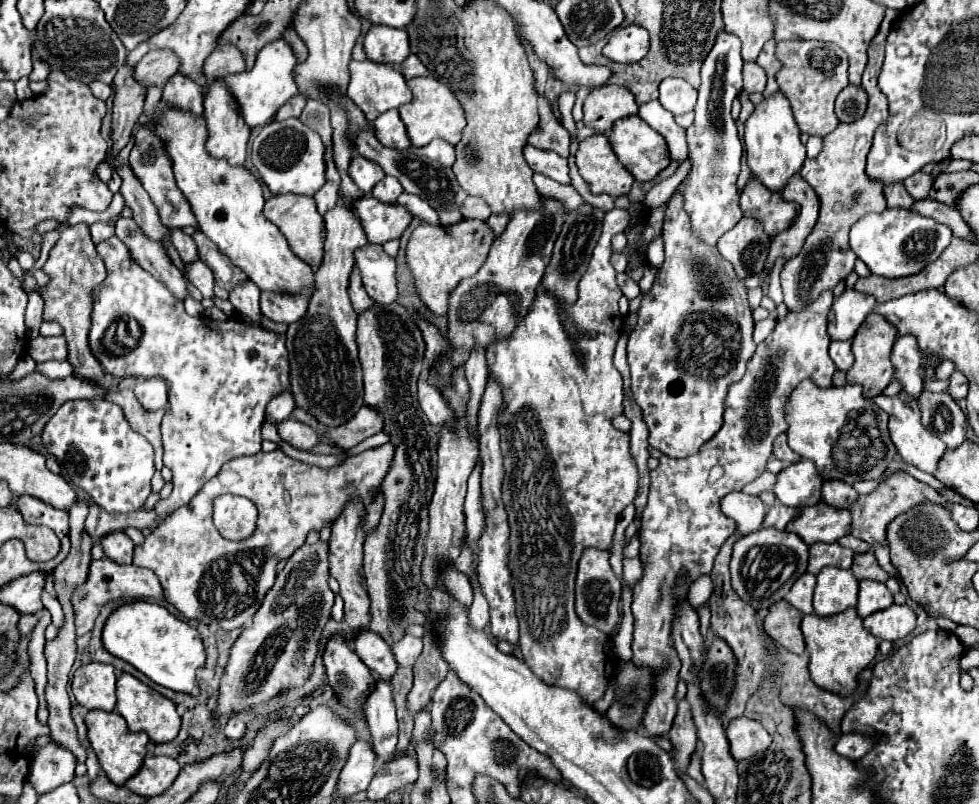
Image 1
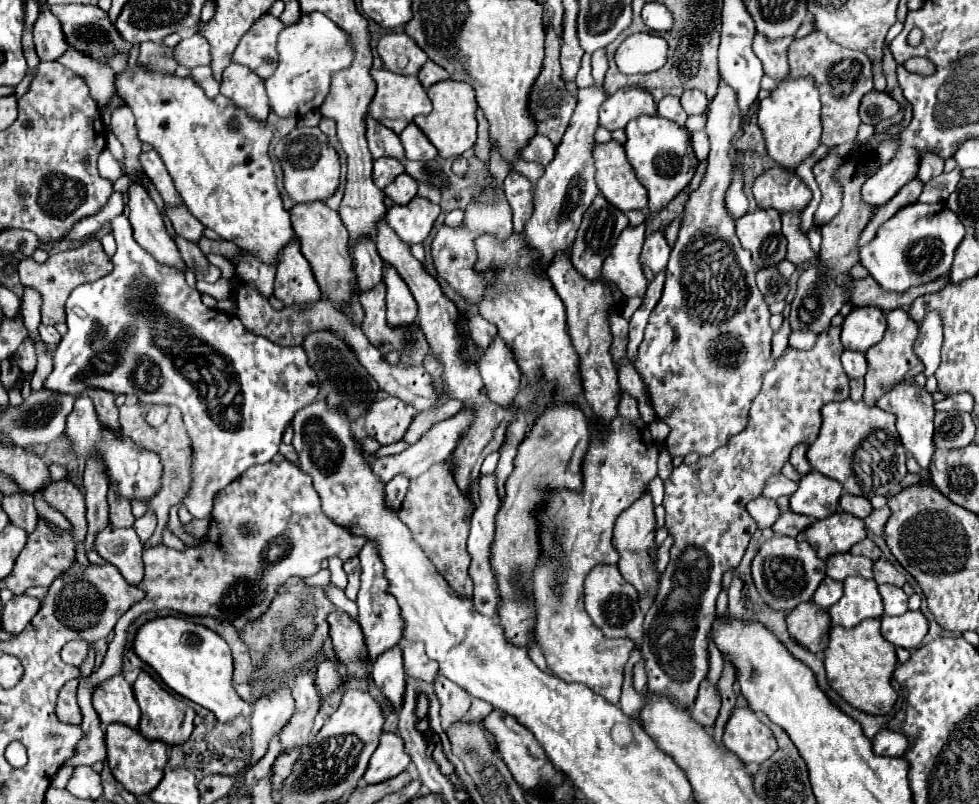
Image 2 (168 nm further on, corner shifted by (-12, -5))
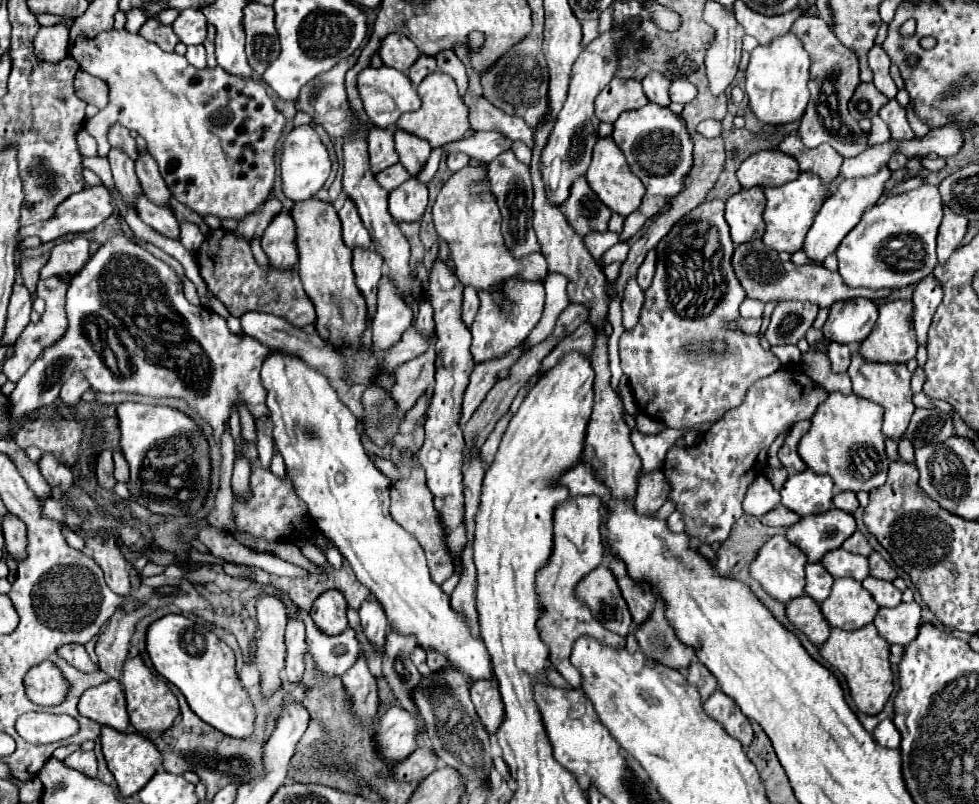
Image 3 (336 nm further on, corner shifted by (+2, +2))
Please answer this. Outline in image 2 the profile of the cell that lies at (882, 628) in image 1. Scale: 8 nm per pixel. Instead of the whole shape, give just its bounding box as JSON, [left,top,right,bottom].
[881,612,927,648]

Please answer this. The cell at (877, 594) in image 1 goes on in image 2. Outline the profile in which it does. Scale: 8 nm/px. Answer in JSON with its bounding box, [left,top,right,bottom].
[879,584,909,616]

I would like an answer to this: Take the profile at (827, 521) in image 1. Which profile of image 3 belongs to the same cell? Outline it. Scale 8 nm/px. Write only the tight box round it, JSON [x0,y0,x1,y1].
[787,509,857,563]

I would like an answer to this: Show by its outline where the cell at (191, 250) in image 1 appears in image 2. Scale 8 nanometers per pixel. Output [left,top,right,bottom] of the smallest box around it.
[165,206,203,244]

